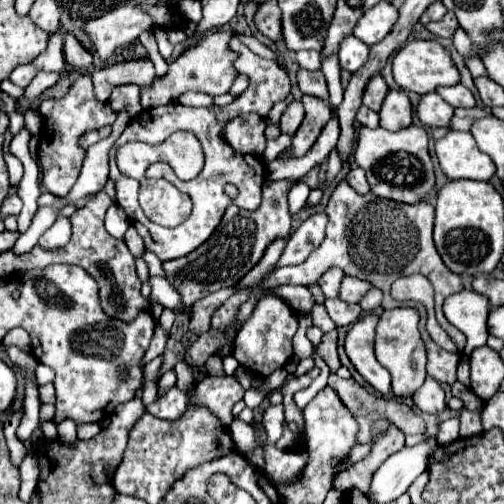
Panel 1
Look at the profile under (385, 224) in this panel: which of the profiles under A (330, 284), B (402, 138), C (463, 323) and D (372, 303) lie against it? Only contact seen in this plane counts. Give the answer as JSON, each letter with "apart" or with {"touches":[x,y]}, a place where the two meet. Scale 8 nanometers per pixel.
{"A":{"touches":[329,268]},"B":{"touches":[394,200]},"C":{"touches":[454,324]},"D":{"touches":[381,292]}}

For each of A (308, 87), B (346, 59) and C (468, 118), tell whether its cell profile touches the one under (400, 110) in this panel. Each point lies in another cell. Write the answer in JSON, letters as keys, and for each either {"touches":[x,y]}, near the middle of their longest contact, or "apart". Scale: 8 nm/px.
{"A":"apart","B":"apart","C":"apart"}

